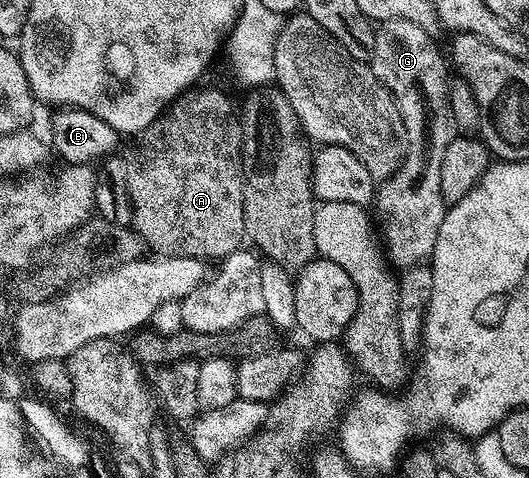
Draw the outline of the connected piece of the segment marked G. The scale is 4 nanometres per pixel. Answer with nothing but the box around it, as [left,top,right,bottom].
[371,17,459,271]

